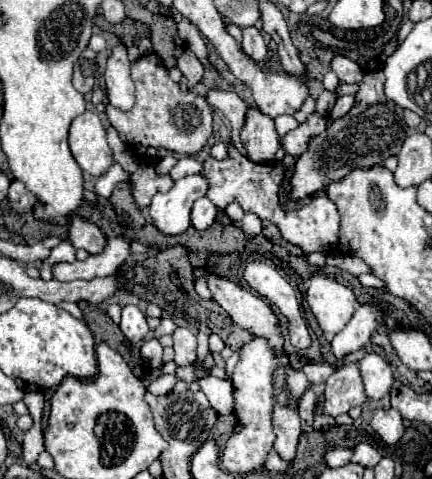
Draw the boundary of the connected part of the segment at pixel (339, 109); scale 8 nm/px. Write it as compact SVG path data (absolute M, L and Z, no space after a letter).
M355 94L339 96L337 102L335 102L335 106L333 106L333 110L331 110L329 116L327 116L327 126L331 126L335 120L343 118L343 116L353 108L353 104L355 104Z

